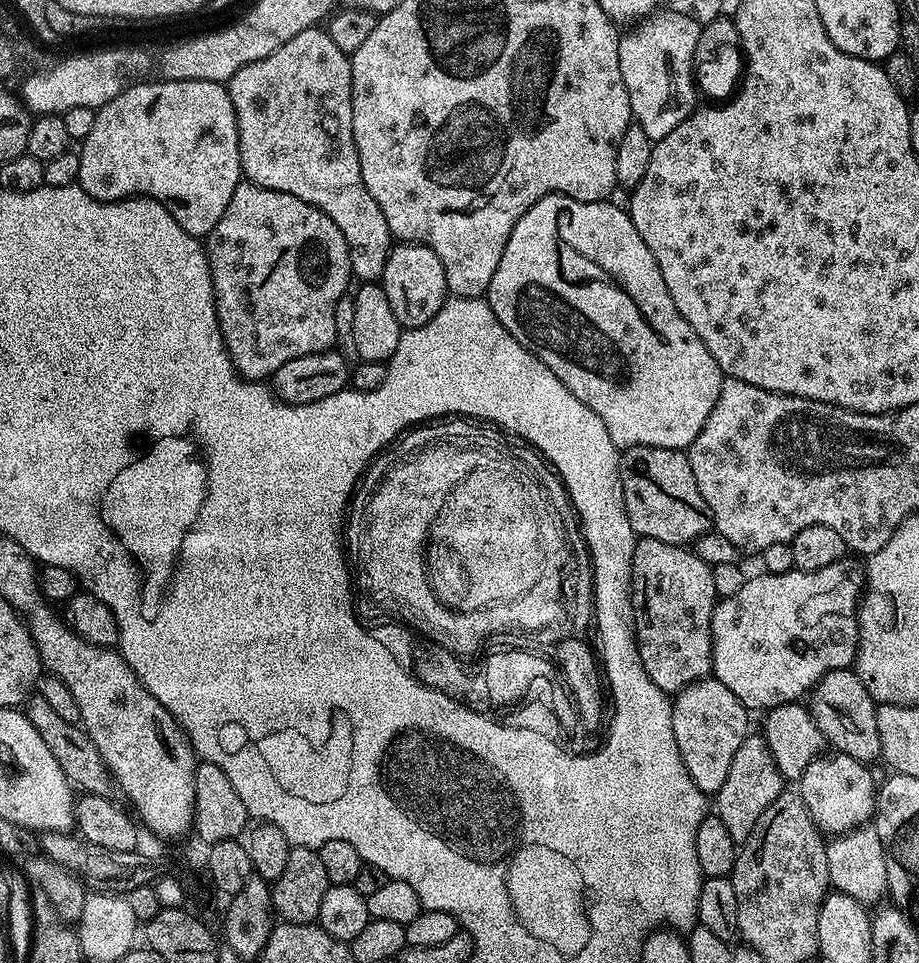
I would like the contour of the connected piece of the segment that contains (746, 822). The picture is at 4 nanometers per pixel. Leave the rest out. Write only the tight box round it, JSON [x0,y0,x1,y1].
[714,734,786,842]

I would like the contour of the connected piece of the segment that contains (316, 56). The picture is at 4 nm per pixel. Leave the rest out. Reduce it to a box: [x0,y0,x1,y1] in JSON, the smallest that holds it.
[226,26,394,282]

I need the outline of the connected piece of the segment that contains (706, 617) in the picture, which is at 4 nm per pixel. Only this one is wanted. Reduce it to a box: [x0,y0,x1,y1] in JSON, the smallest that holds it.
[632,539,718,692]

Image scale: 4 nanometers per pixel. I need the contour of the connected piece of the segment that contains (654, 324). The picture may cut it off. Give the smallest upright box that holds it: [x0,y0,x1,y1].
[486,194,726,450]

